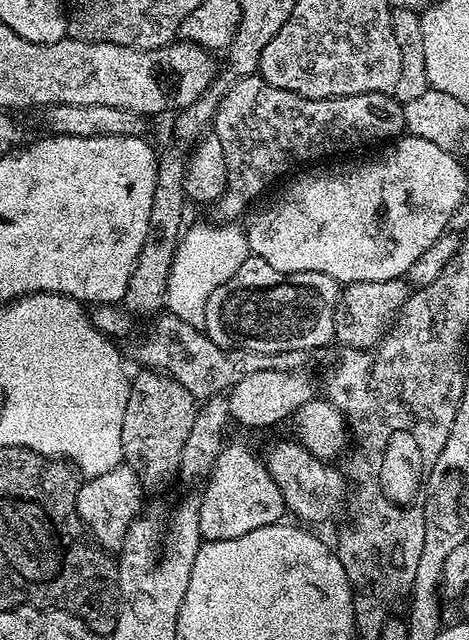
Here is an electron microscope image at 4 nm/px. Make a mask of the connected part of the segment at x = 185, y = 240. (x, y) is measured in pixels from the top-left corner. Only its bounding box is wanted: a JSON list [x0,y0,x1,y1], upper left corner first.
[166,221,236,328]

